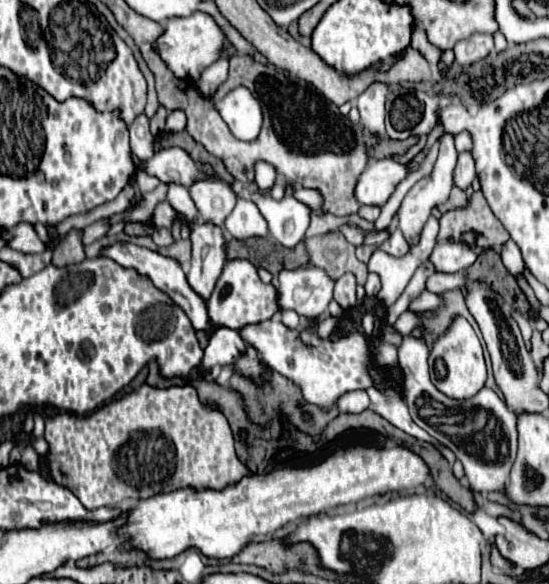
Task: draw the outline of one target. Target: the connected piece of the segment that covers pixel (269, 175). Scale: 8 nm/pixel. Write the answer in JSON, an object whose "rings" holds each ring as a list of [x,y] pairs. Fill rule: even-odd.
{"rings":[[[255,162],[255,184],[261,190],[267,190],[273,186],[277,172],[273,170],[273,166],[269,166],[269,162]]]}

